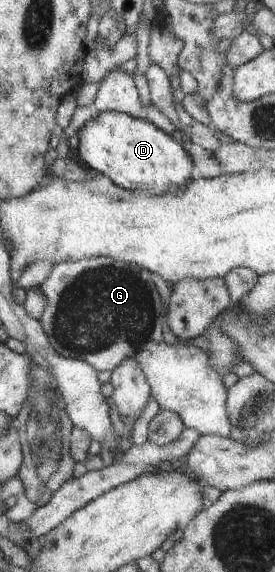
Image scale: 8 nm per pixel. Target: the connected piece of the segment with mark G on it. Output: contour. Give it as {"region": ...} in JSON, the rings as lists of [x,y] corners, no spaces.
{"region":[[[95,257],[95,258],[83,258],[76,261],[59,261],[52,266],[50,270],[50,276],[42,282],[42,284],[36,284],[36,290],[40,290],[46,298],[46,308],[42,312],[42,317],[40,318],[40,326],[46,334],[47,340],[57,354],[60,354],[63,358],[76,358],[76,360],[82,360],[86,364],[90,364],[92,368],[96,368],[96,371],[100,373],[101,371],[114,371],[116,366],[122,366],[122,362],[126,358],[135,358],[148,382],[151,390],[152,397],[160,406],[160,410],[168,410],[168,412],[174,412],[185,428],[194,428],[200,436],[204,435],[215,435],[221,438],[230,439],[230,420],[228,420],[228,414],[226,412],[226,402],[227,402],[227,389],[225,388],[222,380],[222,375],[216,372],[212,368],[212,360],[208,358],[208,355],[204,350],[193,346],[191,343],[176,343],[174,345],[166,344],[164,342],[164,322],[161,321],[161,314],[159,312],[158,300],[160,300],[160,278],[156,274],[149,273],[148,270],[142,269],[140,266],[134,265],[133,263],[126,263],[123,261],[111,260],[105,257]]]}

